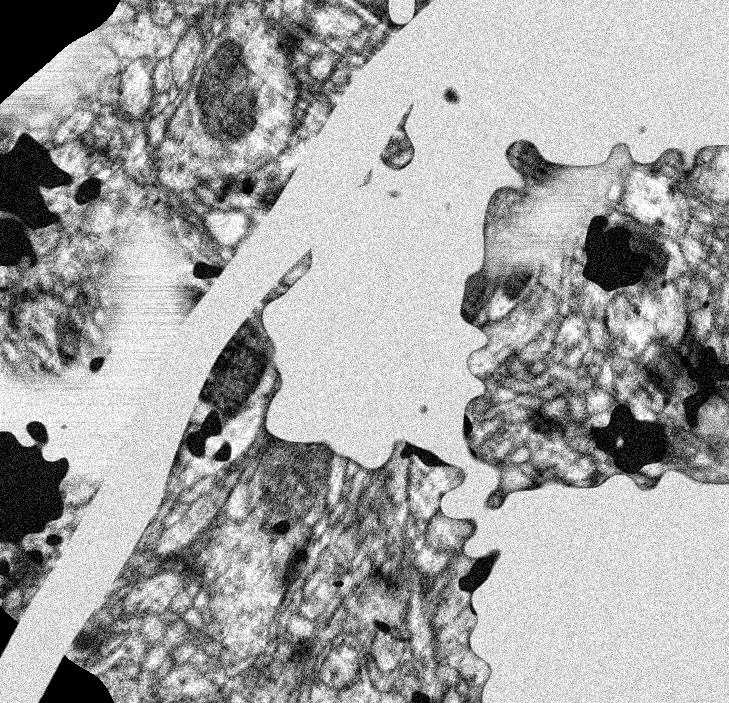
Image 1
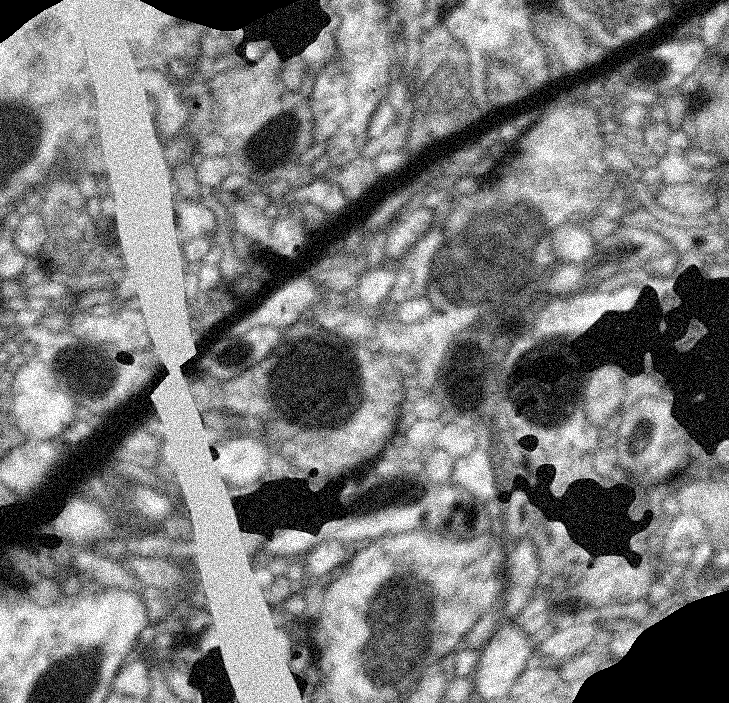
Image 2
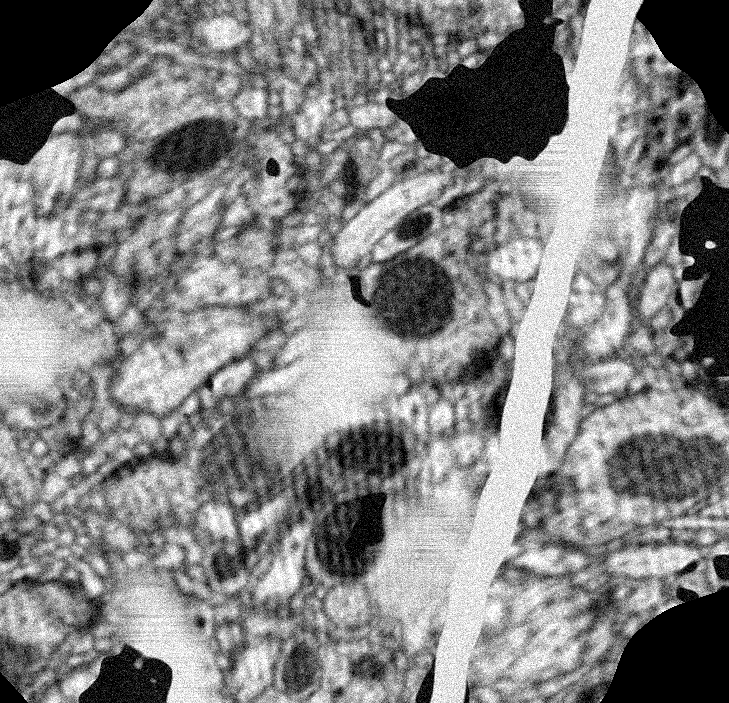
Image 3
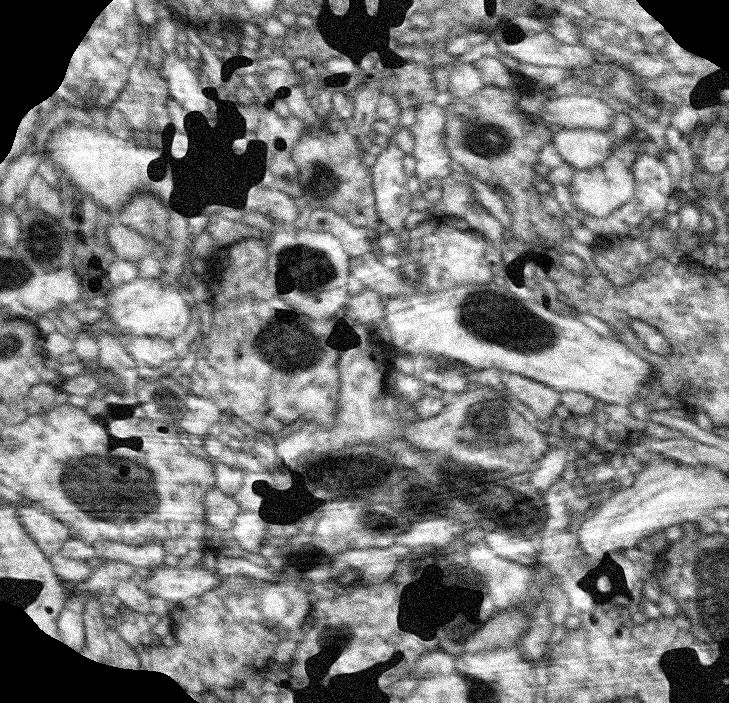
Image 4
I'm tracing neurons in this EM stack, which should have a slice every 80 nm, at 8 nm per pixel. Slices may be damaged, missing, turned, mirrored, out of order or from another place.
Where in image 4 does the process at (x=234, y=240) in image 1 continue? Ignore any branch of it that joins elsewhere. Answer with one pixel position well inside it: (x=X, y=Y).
(x=248, y=524)

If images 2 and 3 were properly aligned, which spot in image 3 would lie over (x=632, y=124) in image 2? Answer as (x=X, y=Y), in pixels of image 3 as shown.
(x=73, y=540)

